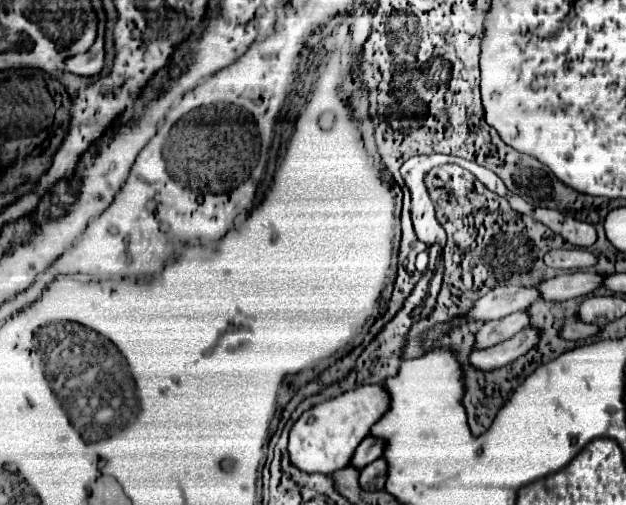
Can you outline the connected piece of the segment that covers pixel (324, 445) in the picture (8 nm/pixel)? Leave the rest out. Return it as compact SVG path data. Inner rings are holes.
M362 385L358 389L346 391L330 401L314 405L304 411L290 431L288 453L292 465L304 473L332 475L336 469L344 469L358 443L370 433L370 427L388 411L388 395L382 385ZM328 425L328 427L326 427Z

